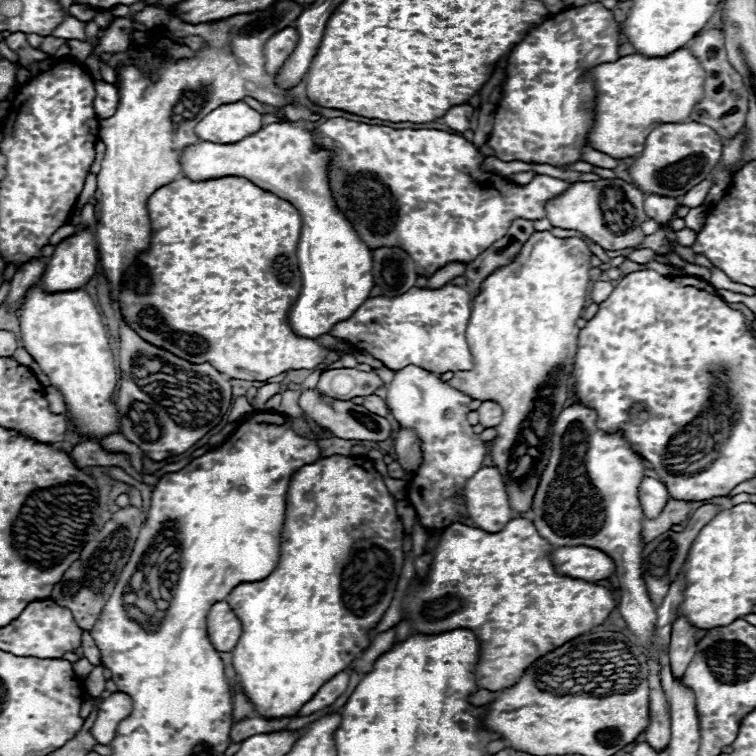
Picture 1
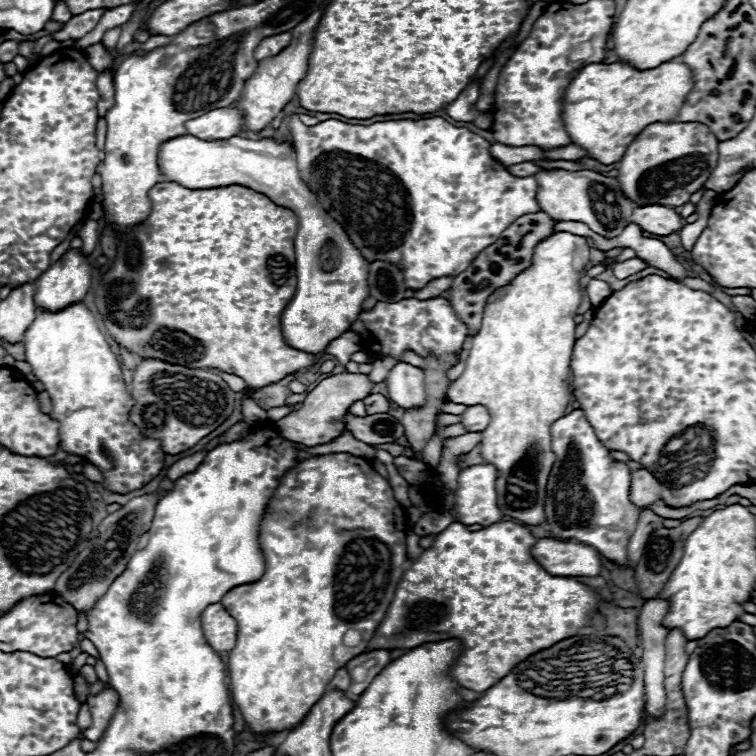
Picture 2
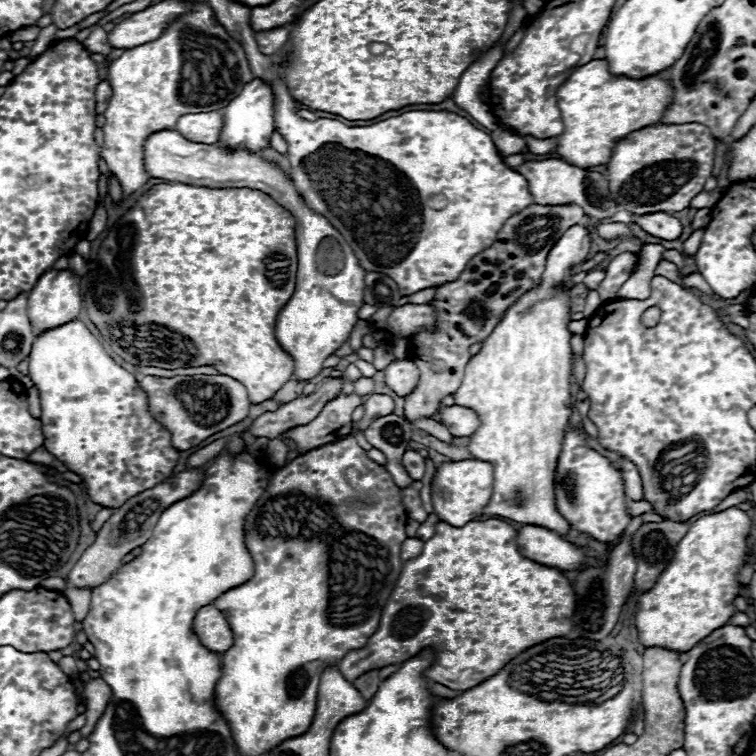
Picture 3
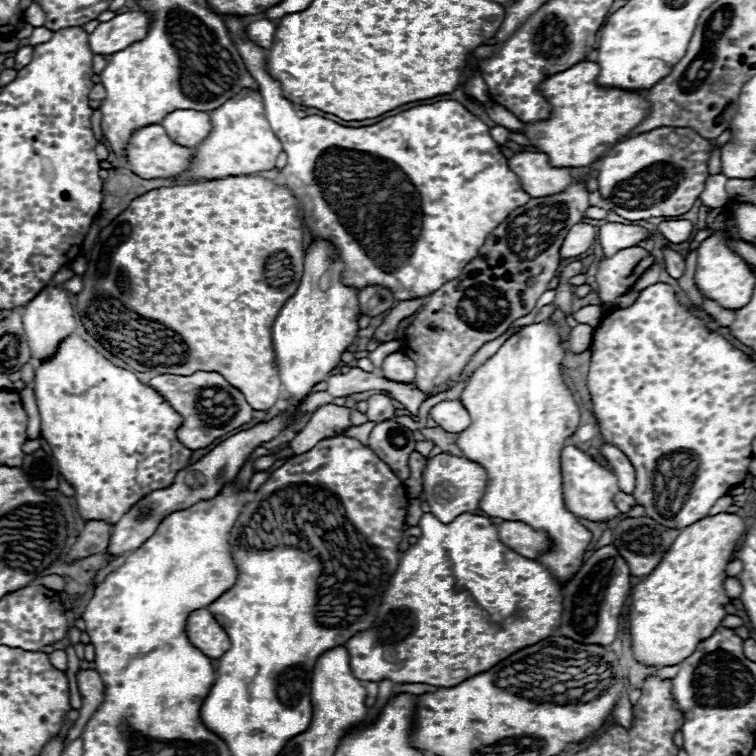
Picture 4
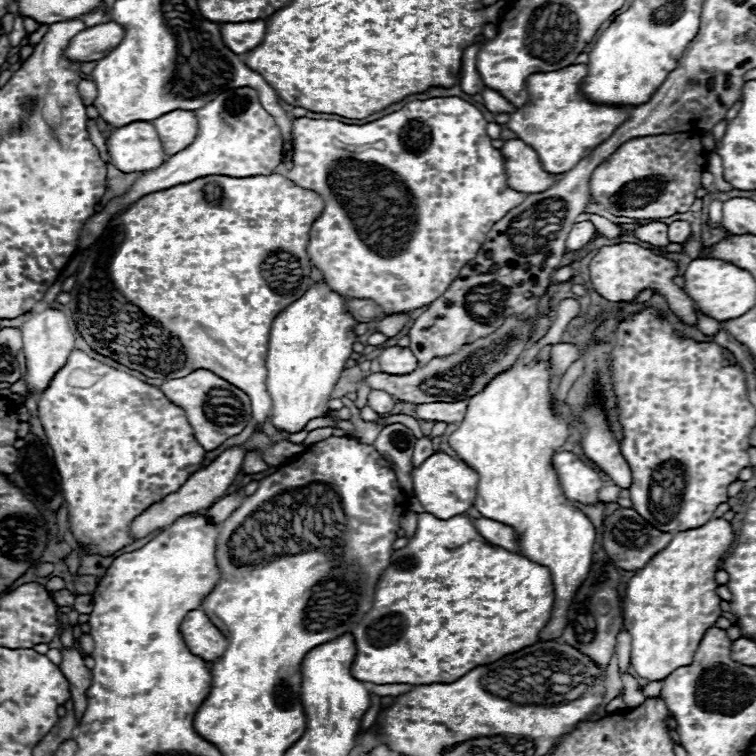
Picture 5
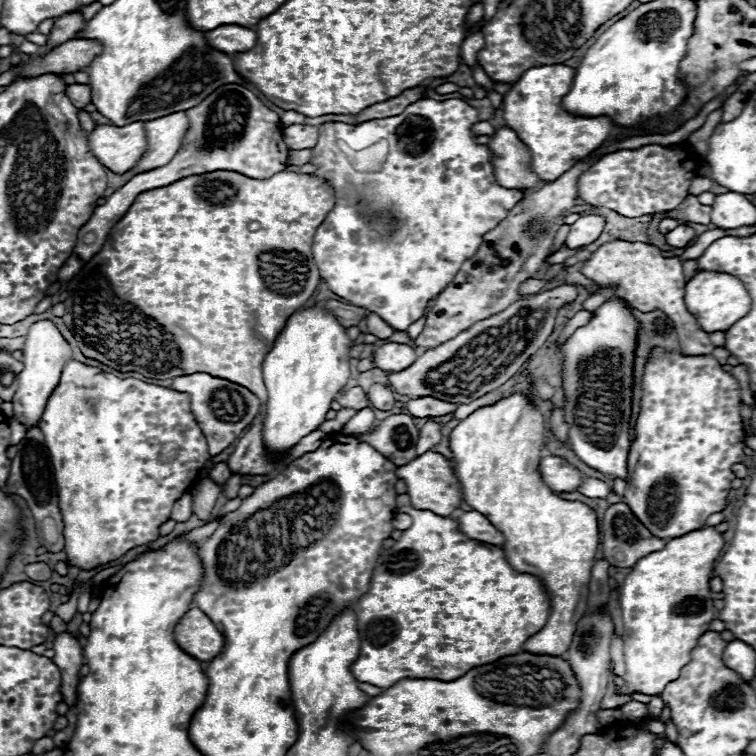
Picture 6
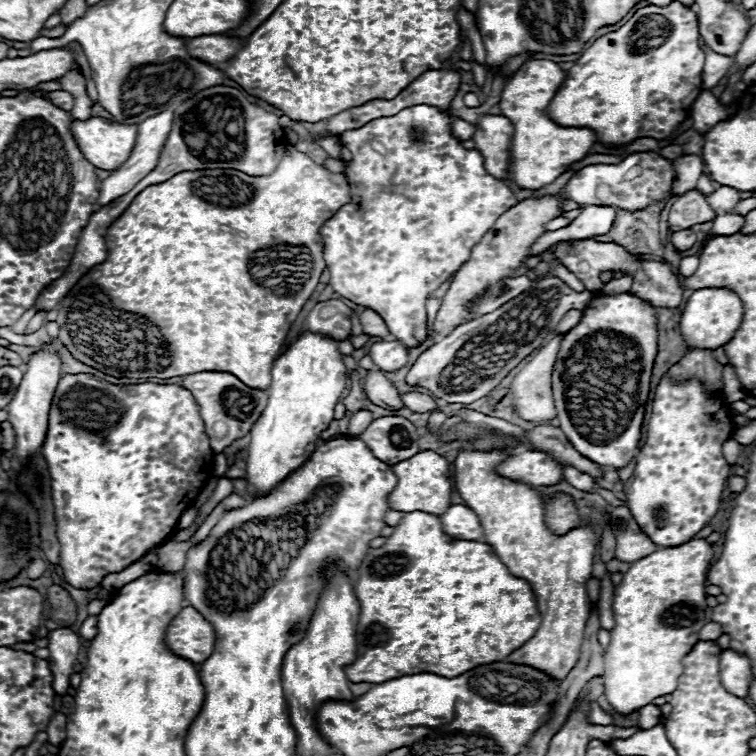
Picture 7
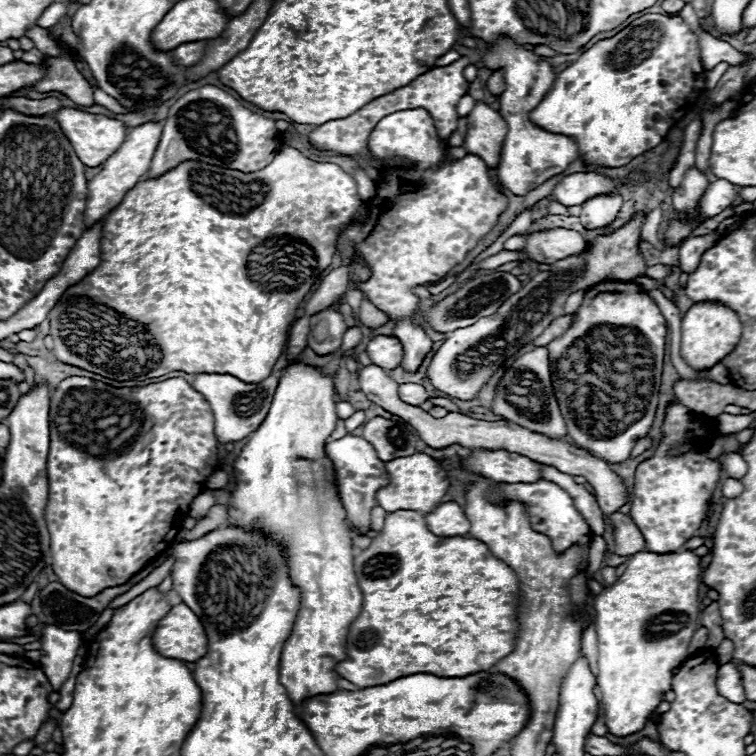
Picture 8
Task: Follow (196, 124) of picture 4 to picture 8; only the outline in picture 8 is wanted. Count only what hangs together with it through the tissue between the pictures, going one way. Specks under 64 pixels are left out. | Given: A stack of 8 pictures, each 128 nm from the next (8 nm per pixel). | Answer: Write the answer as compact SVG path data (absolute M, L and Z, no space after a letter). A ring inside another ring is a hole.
M150 120L150 122L144 122L136 128L132 128L126 136L126 142L122 144L122 148L112 154L104 164L102 164L102 172L96 174L90 182L88 182L88 202L86 202L86 212L84 212L84 220L86 220L86 228L90 228L94 222L98 222L100 218L104 218L112 208L116 208L122 198L126 196L126 192L130 192L138 182L140 178L148 172L150 168L150 162L152 162L152 156L156 152L156 146L158 146L158 140L162 136L162 120L156 122L156 120Z

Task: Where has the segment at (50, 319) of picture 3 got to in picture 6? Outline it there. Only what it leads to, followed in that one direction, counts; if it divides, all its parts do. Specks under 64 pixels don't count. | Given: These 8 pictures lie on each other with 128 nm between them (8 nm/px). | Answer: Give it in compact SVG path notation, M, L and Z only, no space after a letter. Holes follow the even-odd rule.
M38 320L30 326L22 352L24 352L24 360L22 360L24 370L20 372L18 390L12 398L12 404L14 404L14 418L18 418L26 428L30 428L32 424L38 424L46 400L60 380L64 364L72 358L72 348L52 320Z

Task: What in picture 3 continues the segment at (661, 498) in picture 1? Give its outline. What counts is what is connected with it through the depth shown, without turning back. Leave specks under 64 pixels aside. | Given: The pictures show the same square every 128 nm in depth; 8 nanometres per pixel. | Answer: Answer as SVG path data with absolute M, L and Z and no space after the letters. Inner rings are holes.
M624 460L622 462L622 476L624 476L624 490L626 490L626 496L630 498L630 500L644 500L644 488L642 488L642 478L640 478L640 472L638 472L638 468L632 464L632 462L628 462L628 460Z

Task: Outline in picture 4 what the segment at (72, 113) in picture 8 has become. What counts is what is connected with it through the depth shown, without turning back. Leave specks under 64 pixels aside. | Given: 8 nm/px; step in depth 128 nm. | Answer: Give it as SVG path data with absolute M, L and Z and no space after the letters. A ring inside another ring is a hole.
M150 124L140 130L136 130L128 144L128 168L138 174L140 178L174 178L188 170L190 162L194 158L194 148L180 146L164 132L160 124Z

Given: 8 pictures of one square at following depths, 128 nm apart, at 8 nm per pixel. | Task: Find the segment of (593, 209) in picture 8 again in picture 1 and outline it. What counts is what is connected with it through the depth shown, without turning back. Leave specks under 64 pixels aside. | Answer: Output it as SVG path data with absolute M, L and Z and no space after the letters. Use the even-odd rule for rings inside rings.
M548 230L534 232L524 248L520 248L516 260L492 272L492 276L480 284L480 292L472 300L466 340L474 356L474 368L454 372L450 384L476 400L494 400L502 406L504 416L496 426L498 436L492 440L490 454L504 478L510 506L516 512L526 512L532 506L532 496L550 456L552 424L568 398L568 378L574 368L580 332L576 320L582 316L590 286L590 258L592 252L582 238L556 238Z

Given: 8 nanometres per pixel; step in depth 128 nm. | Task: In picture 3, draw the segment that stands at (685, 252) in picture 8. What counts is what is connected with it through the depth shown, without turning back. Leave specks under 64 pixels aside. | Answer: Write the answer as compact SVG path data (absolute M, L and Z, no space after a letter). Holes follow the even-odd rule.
M618 212L612 218L614 222L634 222L638 224L642 230L646 230L648 234L656 236L656 238L664 238L664 240L674 240L680 236L682 232L682 224L678 218L674 218L668 212L652 212L652 214L644 214L644 216L636 216L630 212Z

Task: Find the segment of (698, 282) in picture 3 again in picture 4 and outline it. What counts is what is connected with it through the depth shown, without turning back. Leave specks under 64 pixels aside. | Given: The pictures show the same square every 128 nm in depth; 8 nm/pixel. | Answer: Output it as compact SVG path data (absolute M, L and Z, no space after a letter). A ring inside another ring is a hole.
M664 248L664 258L666 258L666 272L668 272L672 278L680 280L680 278L684 276L684 270L686 270L684 258L682 258L678 252L670 250L670 248ZM702 296L702 302L704 302L704 310L720 324L720 326L730 326L732 320L736 318L736 312L734 310L728 310L728 308L722 308L720 304L716 304L714 300Z

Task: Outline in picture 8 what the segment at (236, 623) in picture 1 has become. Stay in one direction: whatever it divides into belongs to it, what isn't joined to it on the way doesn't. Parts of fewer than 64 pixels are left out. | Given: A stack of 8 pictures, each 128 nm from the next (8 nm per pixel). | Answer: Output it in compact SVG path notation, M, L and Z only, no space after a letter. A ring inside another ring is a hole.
M186 604L172 606L172 610L160 620L152 640L162 656L184 662L196 662L208 652L204 626Z

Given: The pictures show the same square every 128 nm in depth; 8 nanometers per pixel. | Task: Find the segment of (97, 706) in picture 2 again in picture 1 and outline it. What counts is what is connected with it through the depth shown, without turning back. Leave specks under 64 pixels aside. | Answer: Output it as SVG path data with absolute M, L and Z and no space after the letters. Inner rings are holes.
M116 692L108 696L96 716L92 736L96 738L98 744L110 744L116 738L116 728L120 720L126 720L132 712L132 698L128 694Z

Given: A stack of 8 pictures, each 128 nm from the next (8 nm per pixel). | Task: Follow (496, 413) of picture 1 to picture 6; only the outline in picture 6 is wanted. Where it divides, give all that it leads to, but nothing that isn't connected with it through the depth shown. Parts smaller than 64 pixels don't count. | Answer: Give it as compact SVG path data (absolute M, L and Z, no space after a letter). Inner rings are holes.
M424 396L424 398L412 398L408 402L408 410L412 416L416 418L434 418L434 416L446 416L446 414L452 414L456 412L456 404L450 404L450 402L442 402L442 400L436 400L436 398L430 398L430 396Z

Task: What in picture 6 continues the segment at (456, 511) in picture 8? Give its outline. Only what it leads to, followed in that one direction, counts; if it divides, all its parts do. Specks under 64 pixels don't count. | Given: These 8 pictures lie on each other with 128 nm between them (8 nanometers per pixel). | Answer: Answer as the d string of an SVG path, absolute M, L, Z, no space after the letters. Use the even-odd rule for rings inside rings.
M472 510L472 512L464 512L460 518L458 518L458 524L462 528L462 532L474 540L480 540L480 542L488 542L488 544L494 544L494 546L500 546L504 544L504 536L502 532L498 532L490 520L486 516L482 516L480 512Z

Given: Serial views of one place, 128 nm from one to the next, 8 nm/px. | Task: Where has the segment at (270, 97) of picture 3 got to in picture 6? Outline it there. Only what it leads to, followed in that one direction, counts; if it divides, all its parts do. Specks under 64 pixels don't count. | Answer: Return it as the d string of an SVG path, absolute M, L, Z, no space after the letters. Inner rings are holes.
M240 84L220 86L208 98L204 98L196 108L186 110L186 116L190 120L190 130L186 132L176 156L160 168L136 174L130 182L126 182L112 196L108 196L106 202L94 210L88 224L80 228L74 254L66 260L64 268L60 268L58 272L58 280L62 284L68 282L102 248L110 228L116 224L116 220L124 216L124 212L128 212L128 208L132 206L132 202L140 192L162 188L176 180L214 172L214 170L240 172L248 178L270 178L288 166L288 146L284 144L282 138L282 122L278 114L266 108L252 90Z

